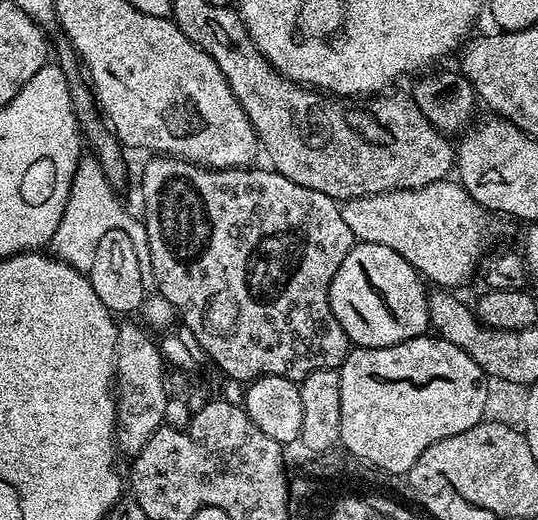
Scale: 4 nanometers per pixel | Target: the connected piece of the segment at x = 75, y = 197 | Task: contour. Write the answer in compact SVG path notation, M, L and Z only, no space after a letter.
M80 160L79 169L75 172L69 191L69 199L65 203L65 211L61 215L61 223L53 235L49 249L60 261L69 263L82 273L89 273L97 243L113 228L124 228L123 220L126 219L127 213L119 206L119 201L111 190L112 186L97 160Z

